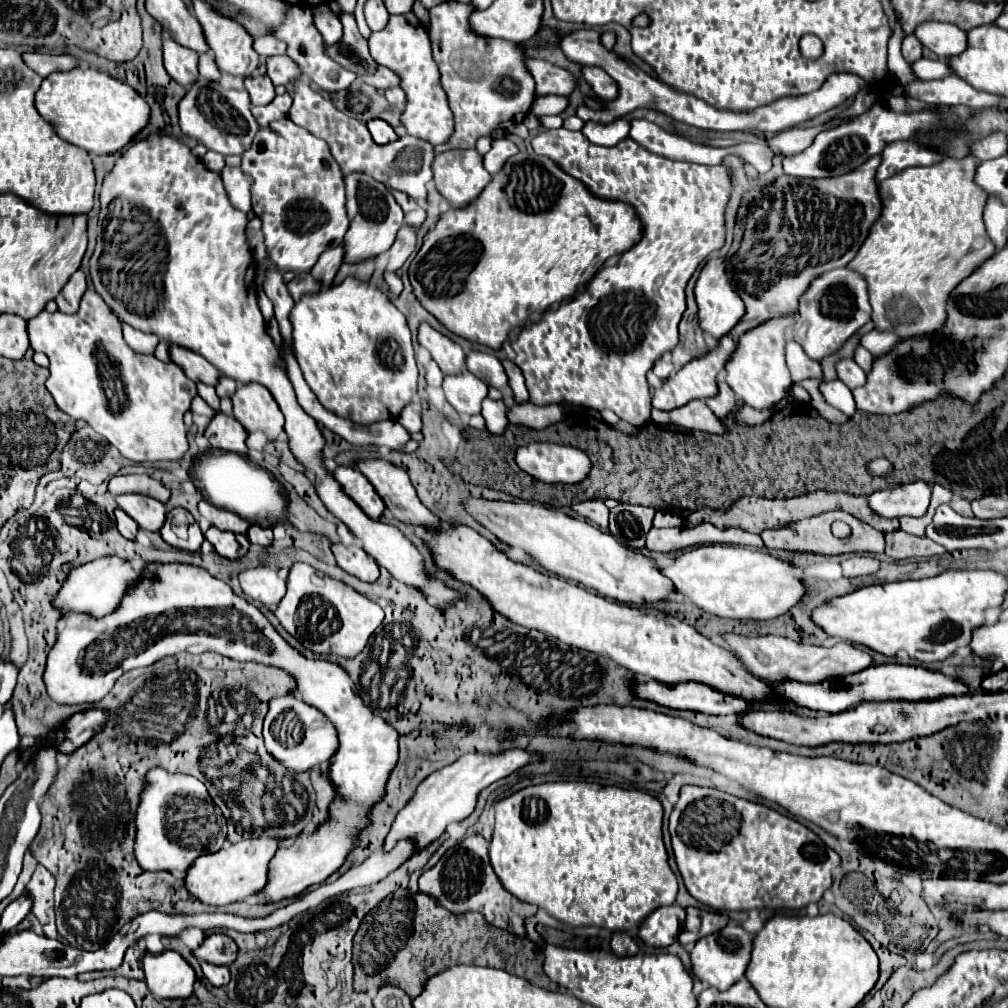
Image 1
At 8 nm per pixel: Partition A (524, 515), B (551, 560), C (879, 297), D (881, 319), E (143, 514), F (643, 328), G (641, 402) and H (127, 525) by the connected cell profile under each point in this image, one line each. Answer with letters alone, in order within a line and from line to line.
A B
C D
E
F G
H

